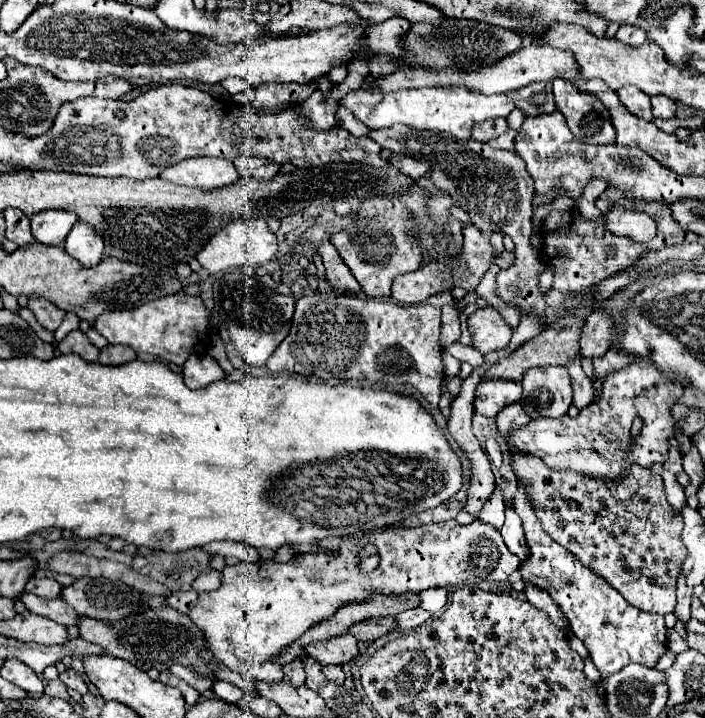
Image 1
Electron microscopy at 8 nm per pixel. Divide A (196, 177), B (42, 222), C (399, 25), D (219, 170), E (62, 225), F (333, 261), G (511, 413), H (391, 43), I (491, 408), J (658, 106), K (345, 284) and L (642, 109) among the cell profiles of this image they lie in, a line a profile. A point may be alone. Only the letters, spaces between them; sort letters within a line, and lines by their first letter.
A D
B E
C H
F K
G
I
J
L

